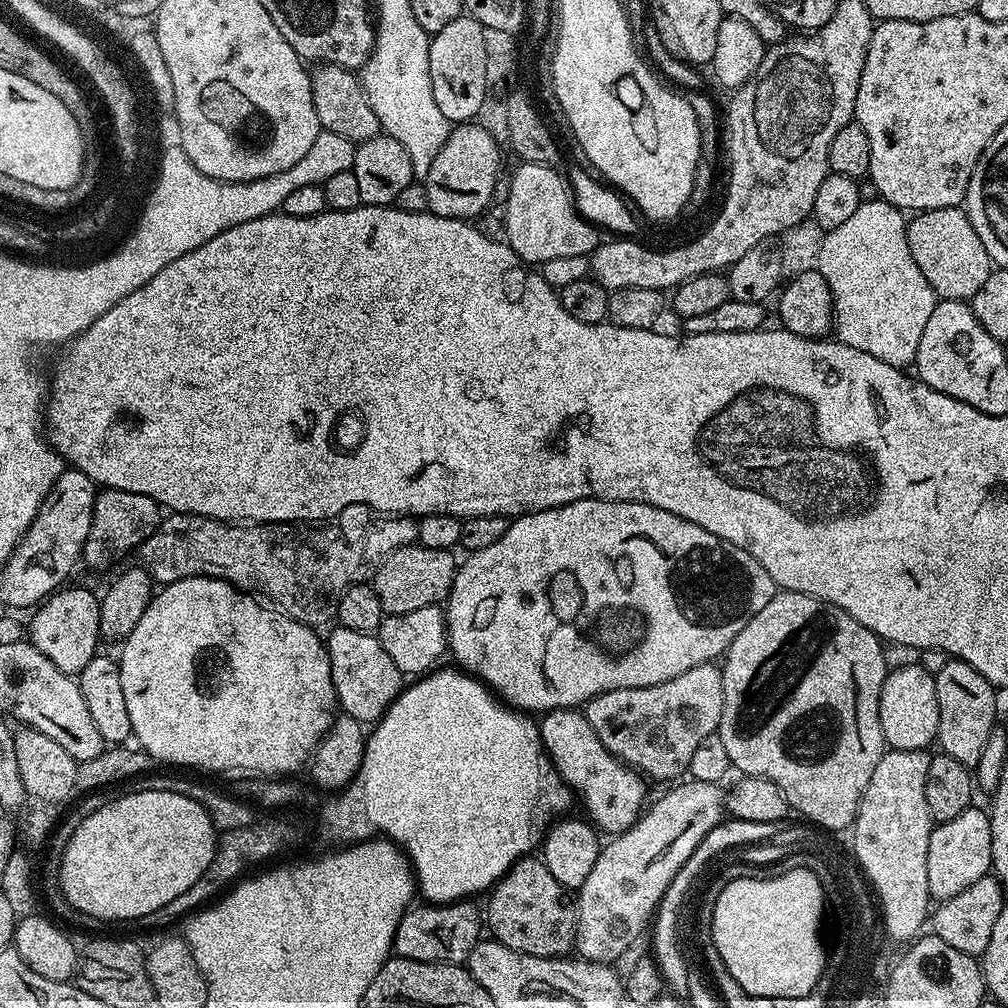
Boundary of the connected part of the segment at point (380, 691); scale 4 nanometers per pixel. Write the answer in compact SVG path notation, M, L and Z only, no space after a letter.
M339 626L333 628L333 632L326 636L326 647L337 705L342 709L343 715L354 718L360 724L375 725L404 691L405 673L400 672L390 659L390 654L382 650L379 635Z

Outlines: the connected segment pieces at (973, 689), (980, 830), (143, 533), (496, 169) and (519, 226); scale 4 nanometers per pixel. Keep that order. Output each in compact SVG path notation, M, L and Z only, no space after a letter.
M950 658L936 677L936 693L938 694L938 734L935 743L940 744L939 751L945 756L954 758L954 762L962 762L970 770L978 766L978 758L982 758L982 749L990 739L992 729L997 727L996 695L997 689L974 666L965 660Z
M982 807L967 808L958 818L950 822L936 824L930 834L930 850L926 854L926 878L928 895L933 901L949 900L966 886L974 886L978 878L989 875L992 871L990 858L990 817Z
M105 488L97 491L90 534L84 547L83 563L92 568L108 568L115 560L123 558L127 552L135 553L140 543L160 525L162 519L161 505L154 503L146 494L130 494L126 490Z
M460 122L446 138L438 158L430 162L430 170L423 181L428 195L428 211L465 222L471 221L492 200L496 183L500 180L500 148L496 140L480 122Z
M524 162L519 166L508 184L508 205L504 208L503 235L508 247L529 266L545 264L550 258L591 257L602 243L601 233L580 215L568 180L547 164Z

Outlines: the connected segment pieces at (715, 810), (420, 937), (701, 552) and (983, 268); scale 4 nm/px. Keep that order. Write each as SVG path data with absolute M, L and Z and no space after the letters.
M688 778L669 788L672 789L665 796L658 797L653 804L651 801L650 807L631 828L613 835L609 839L612 841L601 847L590 878L586 878L578 890L580 897L574 900L574 944L585 960L612 964L643 932L645 935L664 892L680 868L708 837L710 830L725 819L726 792L720 784Z
M467 899L450 904L423 905L425 908L409 907L396 927L396 937L392 943L395 955L402 960L417 960L427 964L463 965L474 946L482 939L482 912Z
M585 498L583 500L575 500L569 504L563 504L560 508L547 508L541 512L529 512L523 516L515 517L509 523L506 534L502 534L502 538L498 538L498 542L493 542L491 546L486 546L486 550L478 550L471 553L467 559L468 561L465 564L463 561L457 567L456 577L446 601L446 635L448 637L450 656L457 660L455 663L463 671L487 684L489 689L503 703L524 714L543 714L553 712L555 708L579 709L587 704L589 700L603 692L622 690L623 688L654 686L658 682L666 682L670 678L678 678L678 674L682 674L694 666L715 661L717 658L723 657L724 653L728 651L728 648L738 634L738 630L742 630L742 626L746 626L746 622L750 622L750 618L754 618L754 614L758 614L758 610L762 610L762 606L766 606L766 602L770 602L770 598L775 596L778 591L776 583L770 578L770 574L766 574L766 570L762 570L762 566L758 566L758 562L754 562L754 558L750 558L750 554L746 554L746 550L742 550L737 544L731 544L714 534L710 534L710 530L702 530L702 526L694 526L694 522L686 522L686 518L678 518L678 514L670 514L670 510L658 510L658 506L639 504L629 500L589 500Z
M963 207L917 212L907 221L906 227L910 254L940 300L968 302L978 290L982 290L986 278L990 278L994 271L994 265Z

